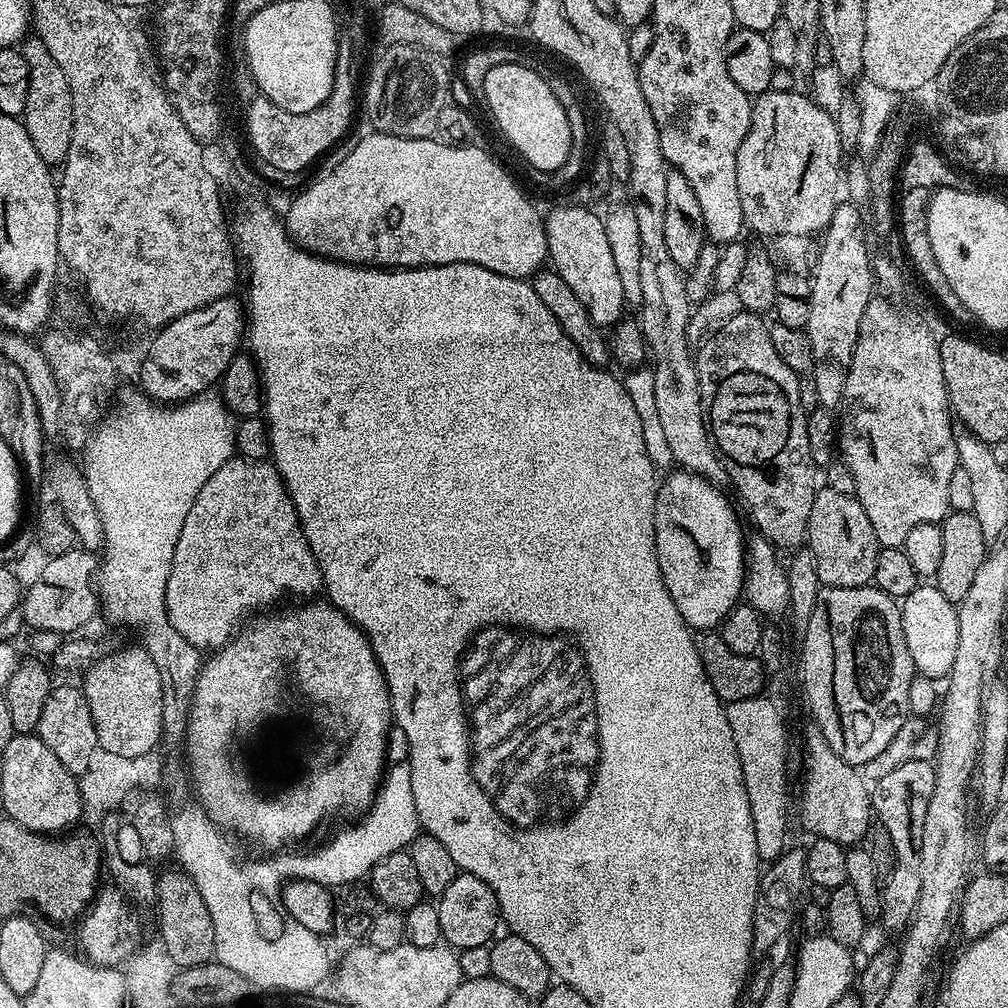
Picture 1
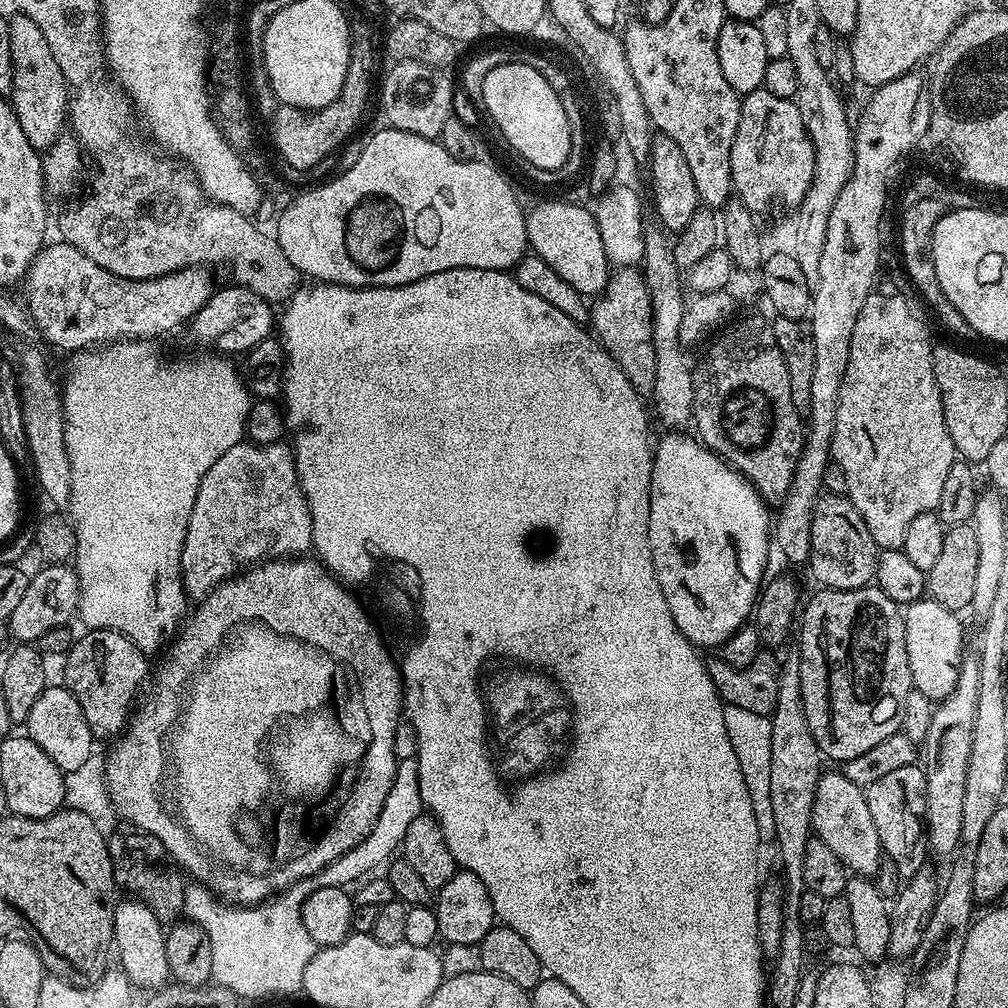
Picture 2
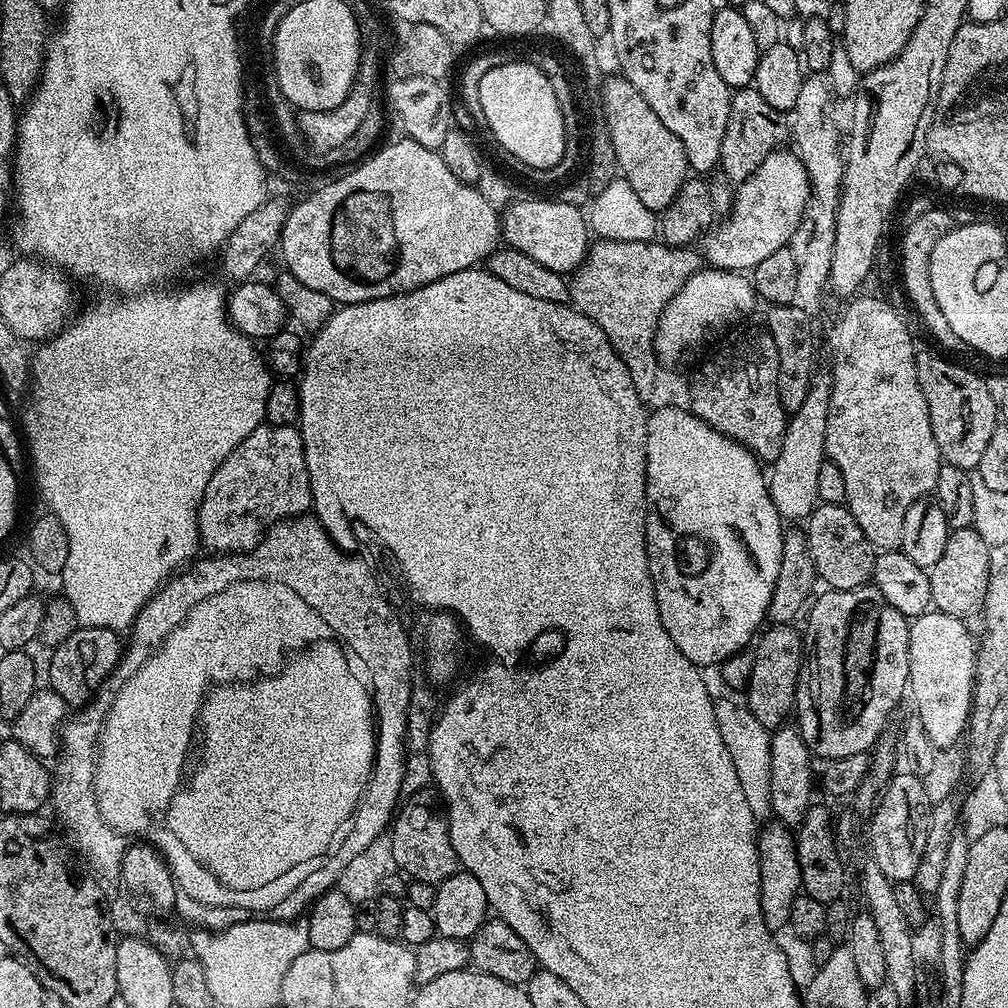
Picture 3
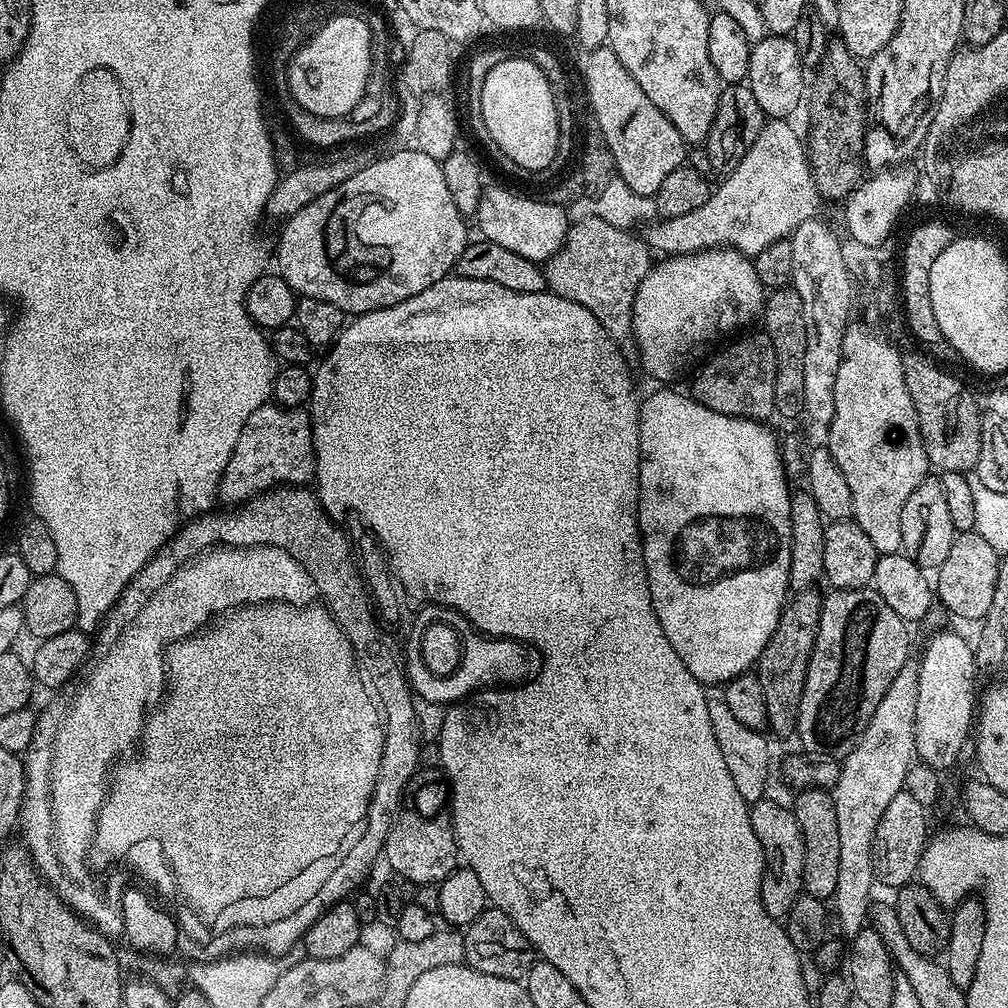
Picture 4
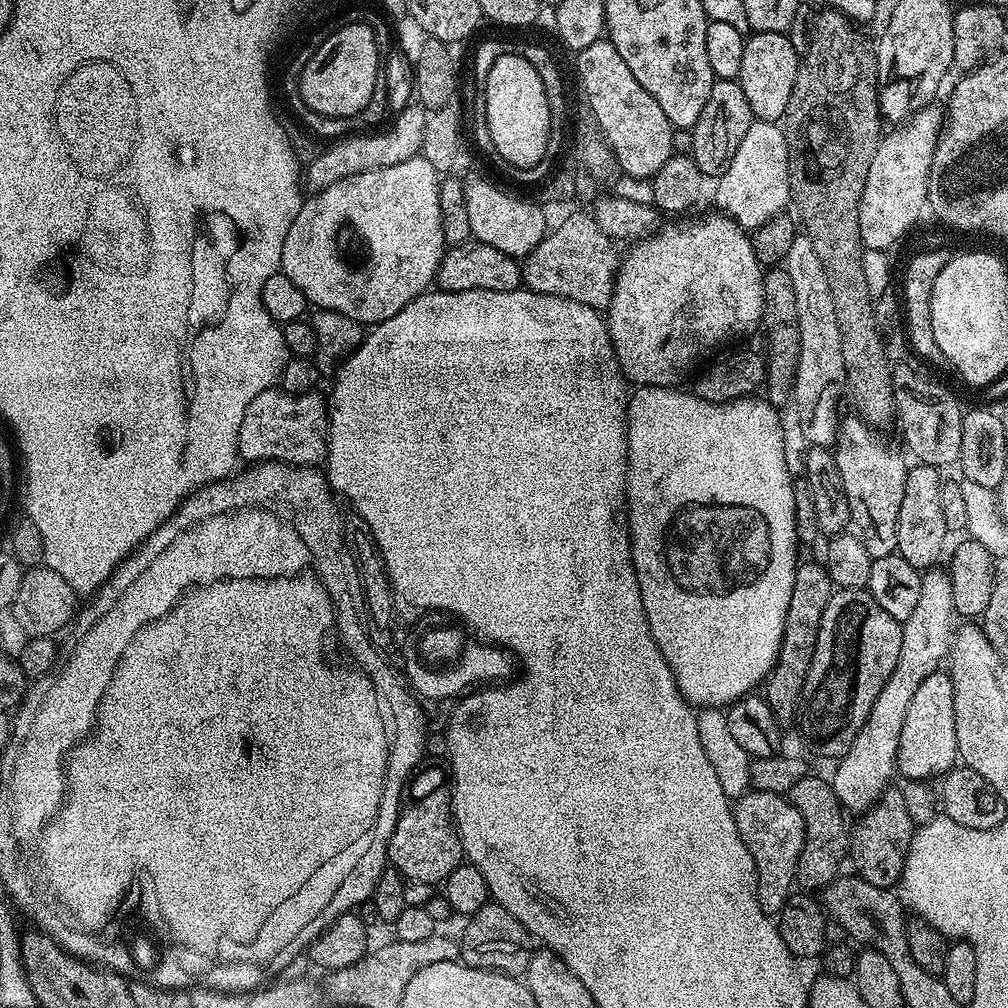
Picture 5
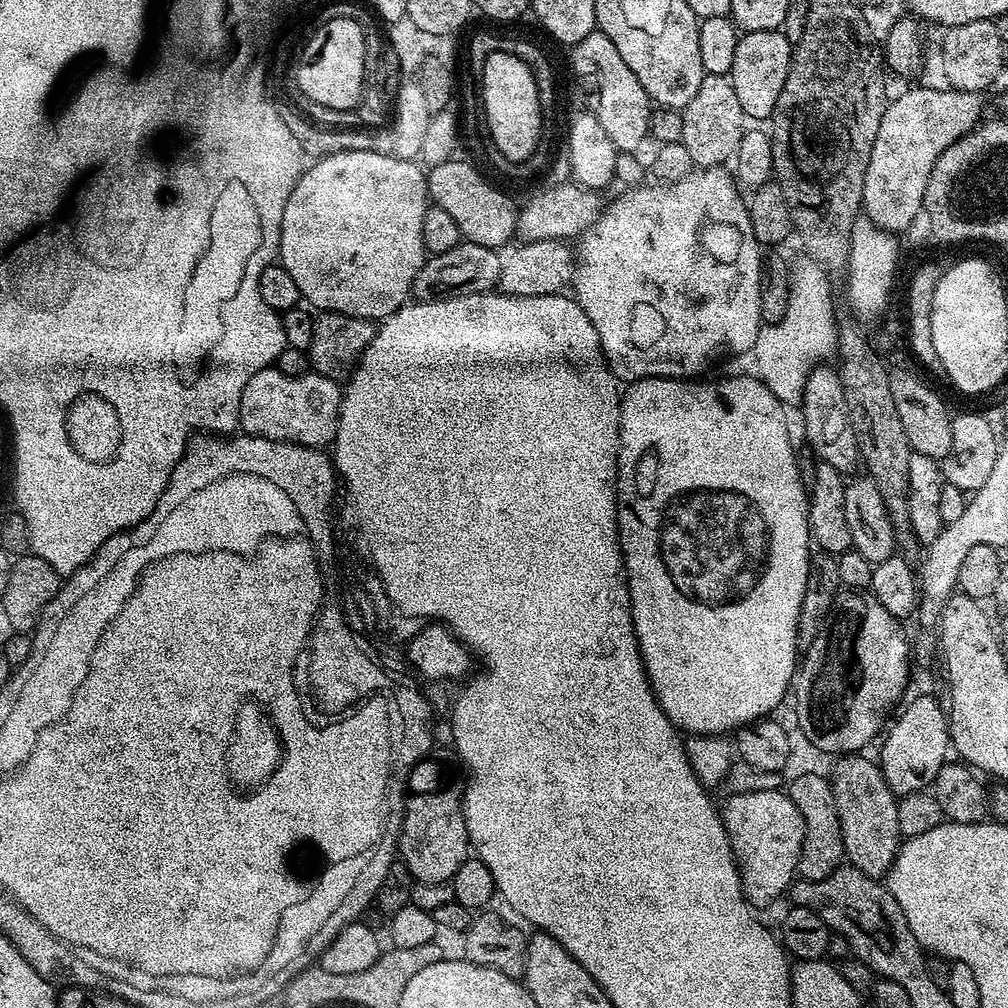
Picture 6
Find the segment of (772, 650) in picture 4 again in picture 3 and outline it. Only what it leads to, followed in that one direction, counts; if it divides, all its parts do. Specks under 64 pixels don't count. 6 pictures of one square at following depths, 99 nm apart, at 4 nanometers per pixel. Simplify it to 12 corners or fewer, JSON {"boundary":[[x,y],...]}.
{"boundary":[[791,623],[765,627],[751,649],[750,714],[770,730],[793,715],[805,667]]}

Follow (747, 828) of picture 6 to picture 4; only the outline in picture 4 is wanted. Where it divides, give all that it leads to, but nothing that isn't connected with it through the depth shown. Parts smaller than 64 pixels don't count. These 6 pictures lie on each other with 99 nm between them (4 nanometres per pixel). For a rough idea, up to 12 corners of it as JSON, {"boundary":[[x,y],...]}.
{"boundary":[[751,805],[764,851],[762,906],[783,921],[804,892],[804,839],[789,805]]}

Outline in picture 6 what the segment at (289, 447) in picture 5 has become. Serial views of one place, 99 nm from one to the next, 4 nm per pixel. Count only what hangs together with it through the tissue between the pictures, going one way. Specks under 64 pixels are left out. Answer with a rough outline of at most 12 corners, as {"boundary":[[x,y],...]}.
{"boundary":[[273,366],[246,386],[247,435],[327,449],[341,385]]}

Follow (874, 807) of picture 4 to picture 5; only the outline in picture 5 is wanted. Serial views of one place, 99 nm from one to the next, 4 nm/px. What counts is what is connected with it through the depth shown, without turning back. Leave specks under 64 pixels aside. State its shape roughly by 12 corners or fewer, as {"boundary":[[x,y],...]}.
{"boundary":[[947,571],[922,574],[897,665],[832,788],[870,809],[897,773],[915,691],[939,671],[956,615]]}

